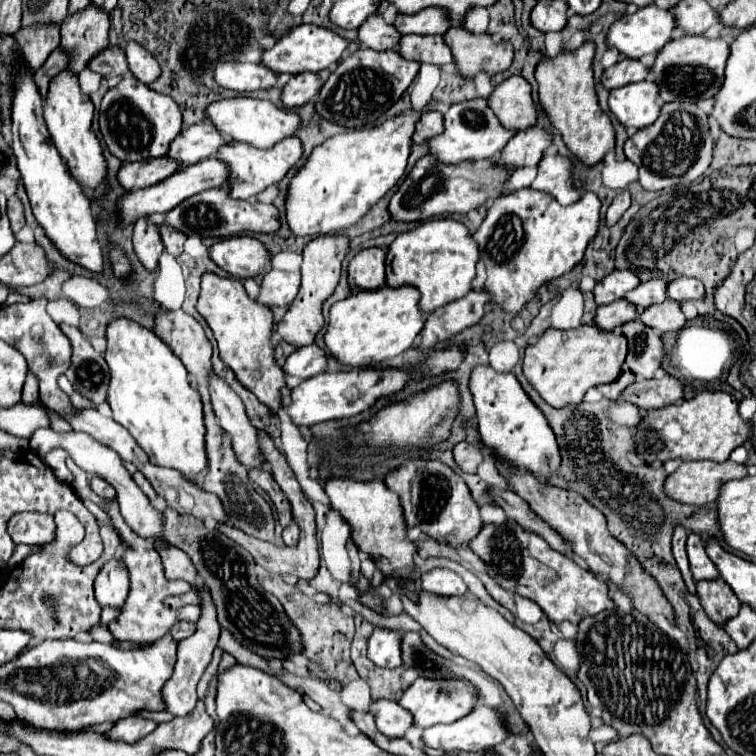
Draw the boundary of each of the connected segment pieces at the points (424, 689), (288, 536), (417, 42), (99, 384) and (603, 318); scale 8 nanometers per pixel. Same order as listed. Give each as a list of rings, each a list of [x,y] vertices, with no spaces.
[[[418,678],[400,698],[400,706],[406,708],[410,714],[414,714],[414,724],[420,728],[428,728],[434,724],[450,724],[474,710],[474,706],[480,700],[478,688],[462,678],[452,680],[430,680],[430,678]]]
[[[294,522],[288,528],[284,528],[284,532],[282,532],[282,540],[284,540],[286,546],[298,544],[298,536],[300,536],[300,530],[298,530],[298,526]]]
[[[406,34],[400,38],[400,54],[410,60],[418,62],[432,62],[432,64],[450,64],[454,62],[444,36],[418,36]]]
[[[60,324],[60,328],[72,344],[72,366],[66,372],[66,378],[72,382],[74,390],[92,404],[106,402],[110,370],[104,356],[92,348],[78,328],[66,324]]]
[[[614,300],[612,304],[598,306],[596,316],[594,316],[594,324],[604,332],[614,332],[616,328],[626,324],[628,320],[636,318],[638,314],[640,314],[640,310],[634,310],[634,306],[630,306],[630,302]]]

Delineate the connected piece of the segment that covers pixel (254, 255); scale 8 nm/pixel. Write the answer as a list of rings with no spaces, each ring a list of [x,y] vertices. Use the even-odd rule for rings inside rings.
[[[232,236],[210,246],[210,258],[228,274],[254,278],[270,264],[270,252],[252,236]]]

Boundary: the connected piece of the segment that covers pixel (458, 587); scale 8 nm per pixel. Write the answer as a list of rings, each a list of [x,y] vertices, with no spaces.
[[[436,568],[422,576],[422,590],[434,596],[464,596],[468,592],[464,580],[456,576],[452,570]]]

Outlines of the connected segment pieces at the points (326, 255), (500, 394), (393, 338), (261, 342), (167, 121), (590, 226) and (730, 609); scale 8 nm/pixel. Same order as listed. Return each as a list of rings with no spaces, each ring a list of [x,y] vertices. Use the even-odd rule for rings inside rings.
[[[326,234],[310,240],[304,248],[304,262],[302,262],[302,284],[296,300],[290,304],[290,310],[278,324],[278,334],[282,340],[296,344],[296,346],[310,346],[316,340],[316,334],[324,326],[322,318],[322,302],[332,296],[334,288],[338,286],[340,278],[340,264],[348,252],[350,238],[342,234]]]
[[[476,366],[470,374],[468,388],[474,398],[478,432],[484,446],[494,450],[508,464],[522,466],[546,482],[548,474],[558,470],[558,444],[544,414],[526,396],[516,376],[512,372],[496,372],[492,366]]]
[[[414,286],[360,290],[348,298],[332,304],[330,324],[326,328],[324,342],[332,356],[352,368],[376,366],[388,358],[394,358],[414,346],[424,328],[424,312],[420,310],[420,294]]]
[[[204,274],[196,310],[214,332],[222,362],[234,370],[238,382],[244,388],[248,388],[264,406],[268,406],[272,414],[276,414],[282,406],[280,390],[286,386],[286,382],[284,382],[284,370],[280,368],[274,356],[274,344],[272,344],[274,316],[270,308],[250,300],[240,280],[220,278],[216,274]]]
[[[124,78],[116,88],[110,88],[104,98],[102,98],[102,106],[100,106],[100,132],[104,136],[104,142],[108,146],[108,150],[120,158],[122,162],[138,162],[144,158],[162,158],[168,154],[172,140],[180,134],[182,128],[182,112],[178,108],[178,104],[164,94],[158,94],[154,90],[150,90],[146,84],[138,82],[136,78]]]
[[[520,188],[516,192],[510,192],[506,196],[500,196],[488,210],[488,216],[480,224],[480,228],[474,234],[474,240],[480,246],[480,260],[486,264],[488,280],[484,288],[492,294],[492,300],[500,304],[508,312],[518,312],[528,300],[536,296],[536,290],[548,280],[554,280],[556,276],[566,274],[572,270],[584,256],[584,250],[588,242],[598,232],[598,214],[600,214],[602,202],[594,192],[586,192],[576,204],[572,206],[560,206],[552,194],[540,192],[534,188]]]
[[[722,578],[714,582],[696,582],[696,590],[706,616],[718,626],[724,626],[730,618],[734,618],[742,606]]]

